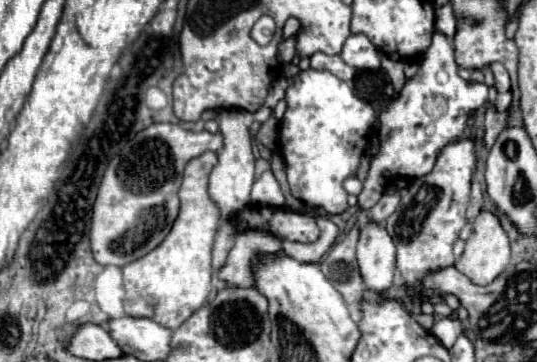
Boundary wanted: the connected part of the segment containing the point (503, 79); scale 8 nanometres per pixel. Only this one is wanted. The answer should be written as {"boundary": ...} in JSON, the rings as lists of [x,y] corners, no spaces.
{"boundary":[[[493,62],[491,70],[493,70],[493,76],[495,76],[495,88],[497,88],[497,92],[509,92],[511,82],[509,82],[509,74],[507,74],[505,66],[501,62]]]}

